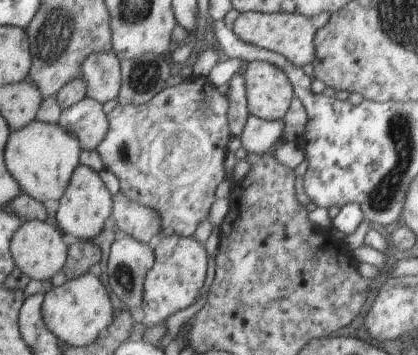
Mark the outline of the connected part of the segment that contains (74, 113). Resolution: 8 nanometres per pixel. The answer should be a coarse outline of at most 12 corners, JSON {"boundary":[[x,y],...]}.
{"boundary":[[99,100],[64,110],[63,128],[78,135],[83,150],[97,151],[107,118]]}

